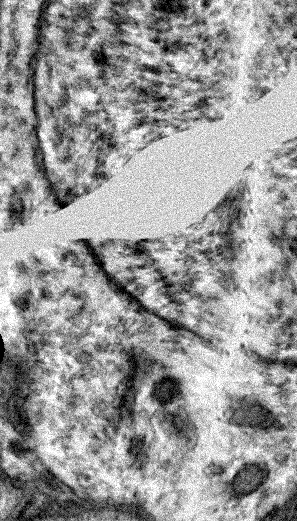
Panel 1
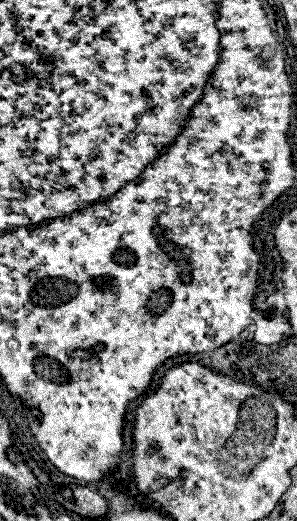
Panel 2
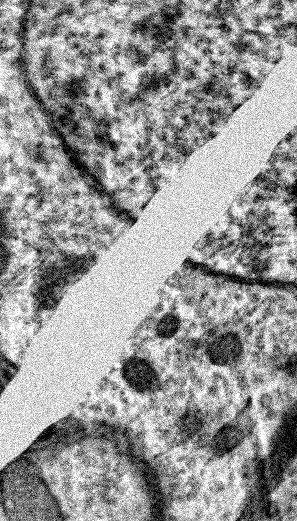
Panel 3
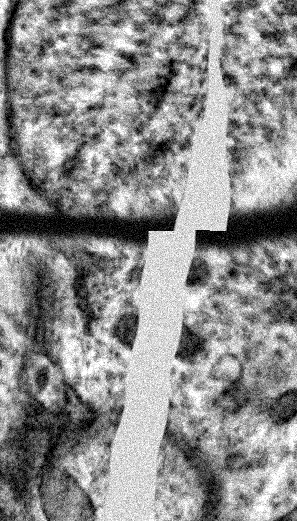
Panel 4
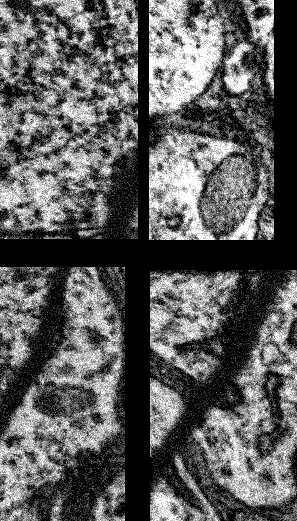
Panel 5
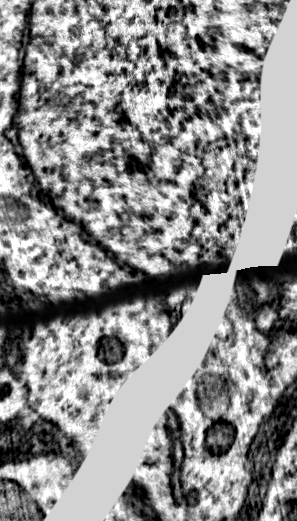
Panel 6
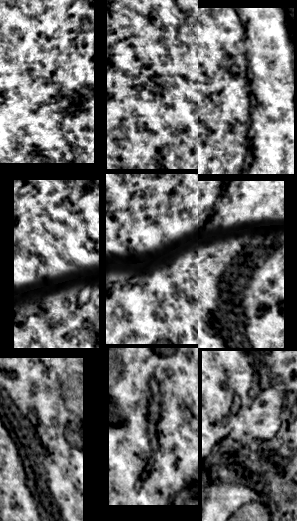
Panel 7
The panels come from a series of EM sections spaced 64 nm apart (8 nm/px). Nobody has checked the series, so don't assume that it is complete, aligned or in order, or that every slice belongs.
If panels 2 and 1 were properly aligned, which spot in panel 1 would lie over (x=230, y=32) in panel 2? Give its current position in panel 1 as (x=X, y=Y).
(x=27, y=132)

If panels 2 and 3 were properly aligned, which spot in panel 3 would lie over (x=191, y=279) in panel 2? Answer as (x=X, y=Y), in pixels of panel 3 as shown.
(x=48, y=300)

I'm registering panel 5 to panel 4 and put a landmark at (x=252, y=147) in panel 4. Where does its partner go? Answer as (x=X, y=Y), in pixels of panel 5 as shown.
(x=84, y=65)

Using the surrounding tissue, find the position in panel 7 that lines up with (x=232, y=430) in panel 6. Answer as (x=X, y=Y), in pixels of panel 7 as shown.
(x=60, y=426)

